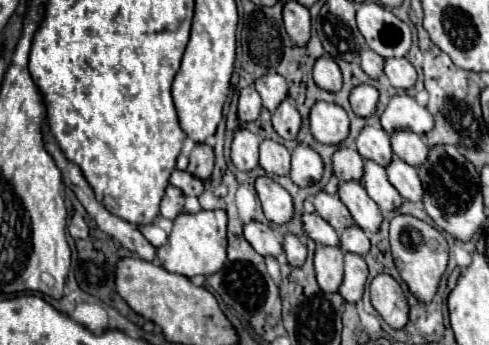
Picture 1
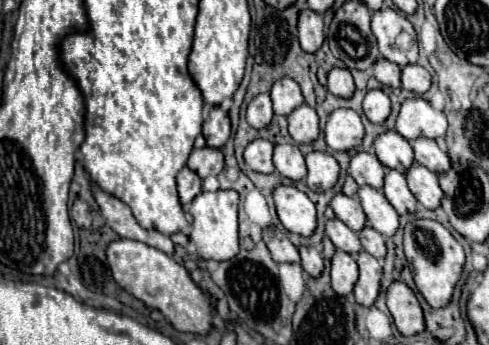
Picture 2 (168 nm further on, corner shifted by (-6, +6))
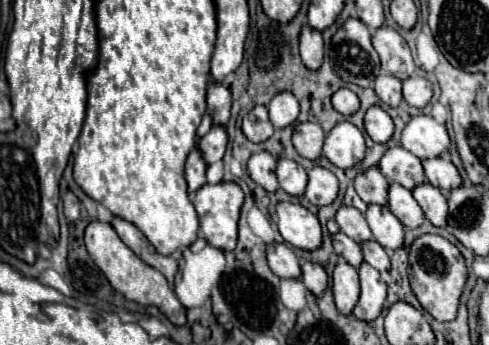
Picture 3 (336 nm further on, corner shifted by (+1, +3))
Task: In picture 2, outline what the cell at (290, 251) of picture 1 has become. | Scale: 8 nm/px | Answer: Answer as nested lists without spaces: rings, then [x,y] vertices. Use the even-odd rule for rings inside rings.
[[[300,246],[300,256],[302,256],[302,268],[318,278],[324,270],[324,260],[322,260],[322,254],[314,248],[314,246]]]

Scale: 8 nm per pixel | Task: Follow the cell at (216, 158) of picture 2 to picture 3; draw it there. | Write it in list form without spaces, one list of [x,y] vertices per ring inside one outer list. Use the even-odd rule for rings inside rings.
[[[211,127],[211,131],[199,141],[197,149],[201,149],[201,157],[205,157],[207,165],[221,161],[227,147],[227,131],[225,127]]]

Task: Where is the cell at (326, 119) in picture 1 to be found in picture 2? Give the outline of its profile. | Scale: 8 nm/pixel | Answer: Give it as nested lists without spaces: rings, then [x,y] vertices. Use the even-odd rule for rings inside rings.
[[[336,110],[328,118],[324,136],[334,152],[352,150],[364,138],[362,118],[354,110]]]

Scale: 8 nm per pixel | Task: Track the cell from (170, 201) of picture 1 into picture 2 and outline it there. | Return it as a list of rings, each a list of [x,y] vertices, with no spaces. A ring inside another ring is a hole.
[[[184,166],[184,168],[180,170],[176,182],[178,182],[180,200],[182,200],[184,206],[186,206],[188,202],[192,202],[192,200],[202,192],[202,180],[200,180],[200,176],[198,176],[194,170],[190,170],[188,166]]]

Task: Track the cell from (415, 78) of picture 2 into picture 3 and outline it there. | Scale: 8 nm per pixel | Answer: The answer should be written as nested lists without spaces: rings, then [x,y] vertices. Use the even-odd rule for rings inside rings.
[[[413,75],[409,79],[403,81],[403,97],[409,105],[413,107],[425,107],[431,99],[433,91],[431,91],[431,83],[425,79],[425,77],[419,77],[419,75]]]

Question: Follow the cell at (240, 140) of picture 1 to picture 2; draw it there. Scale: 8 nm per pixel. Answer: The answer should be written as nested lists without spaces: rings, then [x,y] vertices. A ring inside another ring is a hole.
[[[254,140],[246,146],[244,150],[244,160],[246,164],[260,174],[272,174],[274,172],[274,162],[272,162],[272,152],[274,152],[274,144],[268,140]]]

